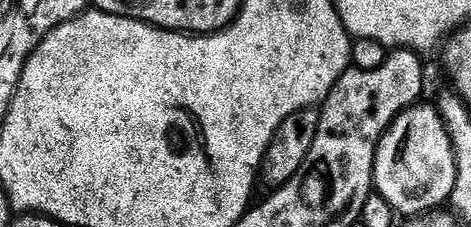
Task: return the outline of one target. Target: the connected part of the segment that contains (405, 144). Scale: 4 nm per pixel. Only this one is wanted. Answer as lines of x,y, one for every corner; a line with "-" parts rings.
413,104
413,114
405,114
405,118
397,122
397,130
393,130
393,134
381,142
381,154
374,154
373,171
377,174
376,178
381,178
381,187
377,190
389,190
389,194
393,194
393,190
415,190
421,194
421,182
433,186
440,174
445,174
448,170
450,173
454,169
455,151
450,131
442,115
434,107
433,110
423,104

